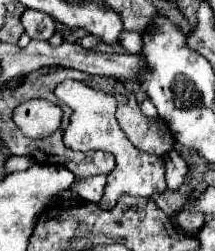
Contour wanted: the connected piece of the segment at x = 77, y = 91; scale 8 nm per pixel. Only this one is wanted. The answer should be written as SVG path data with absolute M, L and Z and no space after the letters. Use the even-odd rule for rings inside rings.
M65 80L61 82L57 88L55 88L55 94L57 98L67 104L71 108L71 98L89 98L85 100L85 106L81 110L73 110L73 114L87 114L87 116L81 116L81 120L85 122L79 122L79 146L77 150L105 150L105 152L111 152L115 156L115 168L107 174L107 184L105 184L105 194L103 194L103 200L99 204L99 208L107 210L107 208L113 208L115 202L119 200L121 194L131 194L131 196L143 196L143 198L149 198L153 194L161 194L167 190L167 182L165 182L165 162L163 158L159 156L153 156L153 154L147 154L147 152L141 152L137 150L129 140L127 136L121 132L117 120L115 120L115 98L101 92L101 90L95 90L83 82L75 82L75 80Z

